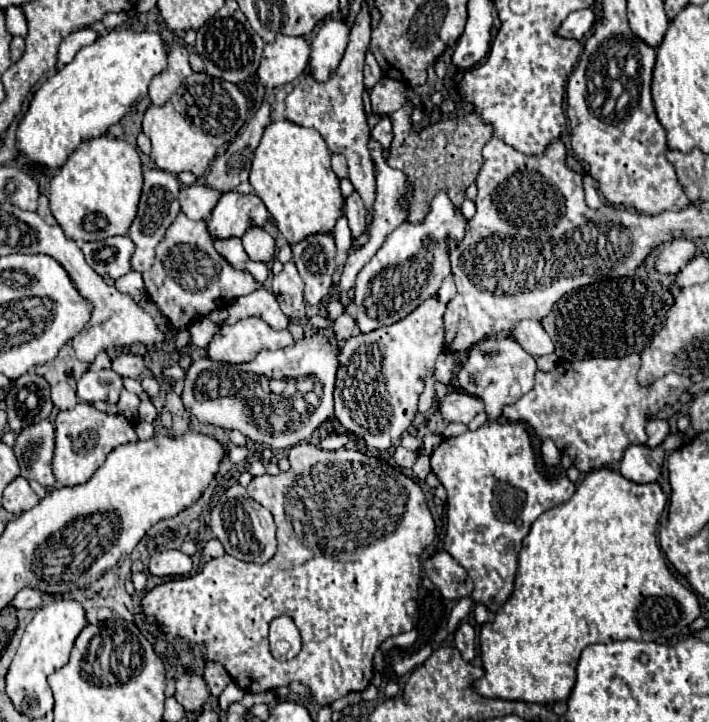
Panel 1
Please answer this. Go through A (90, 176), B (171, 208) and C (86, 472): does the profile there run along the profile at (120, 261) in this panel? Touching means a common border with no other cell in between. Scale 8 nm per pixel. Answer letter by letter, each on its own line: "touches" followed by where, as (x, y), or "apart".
A: touches (102, 239)
B: touches (134, 251)
C: apart

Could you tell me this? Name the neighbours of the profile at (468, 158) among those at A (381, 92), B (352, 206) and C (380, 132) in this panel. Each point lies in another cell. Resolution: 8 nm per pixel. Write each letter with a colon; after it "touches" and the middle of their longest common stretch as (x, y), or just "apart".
A: touches (400, 107)
B: apart
C: touches (392, 133)

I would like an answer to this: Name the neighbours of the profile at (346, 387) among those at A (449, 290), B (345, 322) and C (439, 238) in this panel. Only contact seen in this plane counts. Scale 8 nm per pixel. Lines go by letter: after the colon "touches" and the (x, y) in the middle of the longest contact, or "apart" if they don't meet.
A: touches (440, 301)
B: touches (348, 337)
C: touches (400, 319)

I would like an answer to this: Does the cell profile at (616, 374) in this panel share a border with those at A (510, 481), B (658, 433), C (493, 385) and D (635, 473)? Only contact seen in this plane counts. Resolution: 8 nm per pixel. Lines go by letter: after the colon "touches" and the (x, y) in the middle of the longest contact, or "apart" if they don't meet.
A: touches (521, 421)
B: touches (645, 432)
C: touches (521, 397)
D: touches (627, 448)

